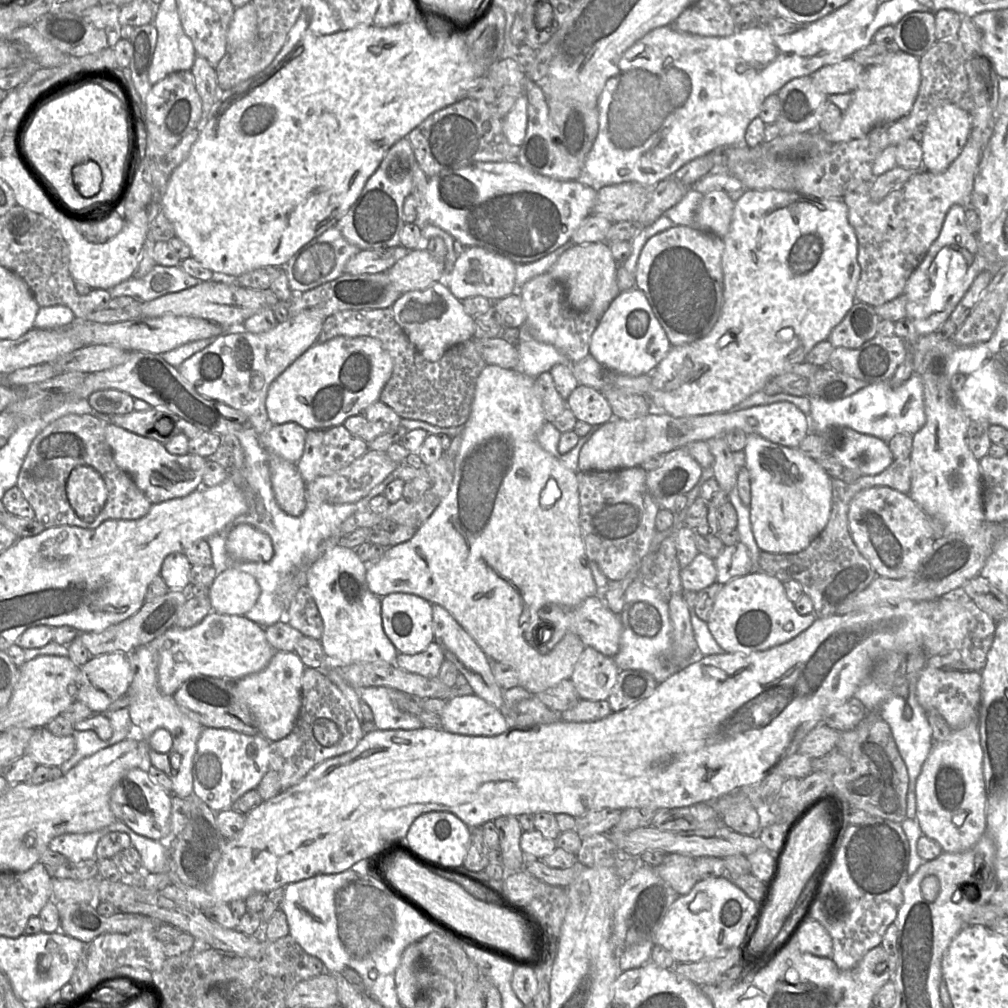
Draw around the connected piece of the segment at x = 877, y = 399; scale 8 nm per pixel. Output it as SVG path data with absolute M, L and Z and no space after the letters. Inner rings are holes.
M914 372L897 388L883 381L869 384L856 393L835 401L826 401L817 397L808 398L810 399L810 433L815 434L820 434L830 426L844 426L888 443L898 433L914 435L926 421L923 382L921 376Z

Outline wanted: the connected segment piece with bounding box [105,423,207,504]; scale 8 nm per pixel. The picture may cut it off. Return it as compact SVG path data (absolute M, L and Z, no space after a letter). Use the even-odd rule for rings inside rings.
M107 423L105 437L117 466L132 477L152 504L187 496L202 487L207 458L190 453L173 455L161 442L140 436L113 423Z

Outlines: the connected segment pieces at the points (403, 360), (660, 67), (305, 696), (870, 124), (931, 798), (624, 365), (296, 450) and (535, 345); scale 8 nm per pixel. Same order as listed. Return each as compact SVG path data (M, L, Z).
M392 308L337 312L323 320L317 343L338 336L368 336L381 342L392 358L393 370L379 401L392 408L399 417L443 428L465 424L470 415L477 378L486 366L473 339L450 347L436 362L427 361L395 321Z
M671 25L661 26L653 29L644 37L628 48L620 58L617 65L617 73L605 83L598 101L598 133L593 147L583 166L583 175L579 182L591 186L596 191L604 186L621 184L625 182L636 182L647 188L652 188L659 182L672 177L673 174L688 162L706 155L721 146L745 145L745 132L749 123L759 116L764 100L771 94L776 94L778 90L787 82L802 76L811 76L823 67L818 66L814 70L807 69L811 58L823 56L822 44L819 44L819 37L807 40L809 33L798 33L795 35L777 35L766 25L756 25L747 29L738 29L734 34L727 37L708 37L689 34L675 30Z
M306 667L302 675L302 699L298 716L286 737L270 742L269 769L278 773L281 790L288 789L299 783L320 763L351 752L365 734L361 722L338 687L323 674L323 670Z
M892 50L881 64L866 68L863 79L852 92L852 101L842 113L837 130L822 133L830 143L847 142L865 136L871 129L885 123L894 122L905 116L917 97L920 83L920 59L916 56Z
M977 722L952 730L941 742L933 742L931 752L916 781L916 819L924 836L936 841L943 852L961 853L972 849L986 833L987 794L983 777L983 749Z
M638 288L621 292L600 318L589 355L600 364L629 376L651 374L672 348L645 294Z
M286 422L279 425L270 425L264 434L259 436L262 446L272 454L280 456L281 458L296 463L303 455L305 437L307 430L294 422Z
M525 326L519 328L517 350L519 362L514 370L532 378L550 371L555 365L568 365L562 353L550 344L534 340Z

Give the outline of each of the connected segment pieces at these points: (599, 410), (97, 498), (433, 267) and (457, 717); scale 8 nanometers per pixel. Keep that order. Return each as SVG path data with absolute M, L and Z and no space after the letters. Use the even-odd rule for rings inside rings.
M578 385L565 402L577 421L591 426L601 426L613 418L607 399L594 388Z
M77 466L71 471L66 483L66 493L72 509L84 521L92 521L107 500L104 480L90 466Z
M415 249L399 259L387 274L393 285L404 294L442 282L444 268L444 261L436 259L426 249Z
M475 694L446 700L440 719L445 731L458 735L498 736L508 730L504 715Z

